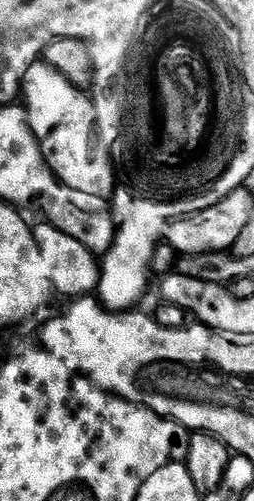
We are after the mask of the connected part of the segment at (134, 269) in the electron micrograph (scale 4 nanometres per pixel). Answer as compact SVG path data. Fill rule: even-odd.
M118 188L111 199L111 212L117 224L117 238L112 248L104 254L97 293L104 308L113 313L132 310L147 289L149 267L162 241L173 246L173 225L179 221L179 201L159 202L150 198L137 198L129 190Z

